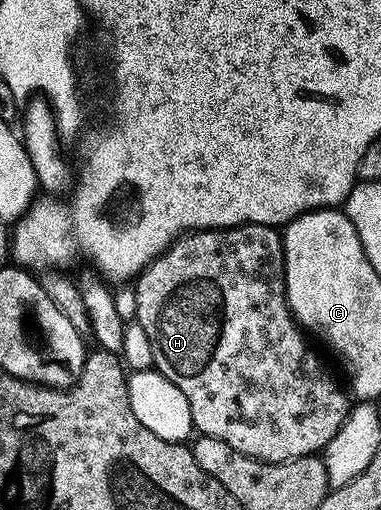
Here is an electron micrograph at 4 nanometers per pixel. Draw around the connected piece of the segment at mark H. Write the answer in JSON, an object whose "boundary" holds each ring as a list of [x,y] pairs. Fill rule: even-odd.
{"boundary":[[[242,224],[239,228],[206,228],[187,233],[175,240],[161,256],[151,260],[148,267],[135,277],[135,284],[134,320],[142,330],[146,330],[146,338],[150,338],[150,346],[154,350],[152,362],[155,371],[174,382],[174,386],[178,386],[178,390],[186,394],[186,402],[190,402],[192,427],[199,435],[218,438],[226,442],[226,446],[234,446],[234,450],[244,456],[252,456],[256,460],[265,460],[271,464],[323,453],[334,434],[338,434],[338,430],[344,425],[344,419],[348,417],[350,396],[342,384],[340,389],[339,382],[328,373],[328,368],[320,361],[319,354],[308,345],[309,337],[305,329],[296,323],[292,311],[288,309],[284,289],[284,242],[281,233],[273,225]]]}

